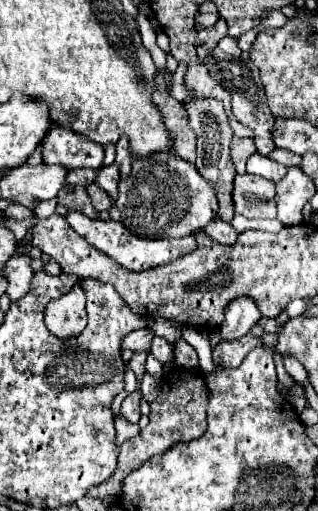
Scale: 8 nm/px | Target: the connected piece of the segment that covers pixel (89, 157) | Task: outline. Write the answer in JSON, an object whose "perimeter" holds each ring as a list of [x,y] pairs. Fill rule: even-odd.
{"perimeter":[[[52,128],[42,140],[42,158],[46,164],[62,164],[68,170],[74,168],[100,168],[104,160],[104,148],[70,128]]]}

